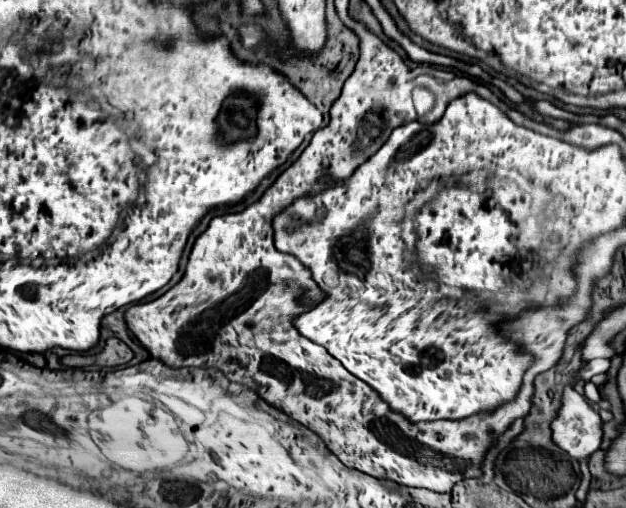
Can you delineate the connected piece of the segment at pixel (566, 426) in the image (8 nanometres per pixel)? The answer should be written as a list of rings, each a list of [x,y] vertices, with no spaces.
[[[565,387],[563,407],[551,423],[553,441],[573,459],[587,459],[601,447],[601,417],[575,389]]]

